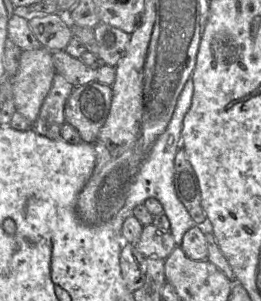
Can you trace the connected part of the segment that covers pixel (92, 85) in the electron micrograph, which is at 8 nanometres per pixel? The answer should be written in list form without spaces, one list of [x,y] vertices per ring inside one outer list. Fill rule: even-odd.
[[[93,81],[74,87],[64,106],[65,121],[80,134],[82,142],[93,144],[108,116],[111,86]]]

